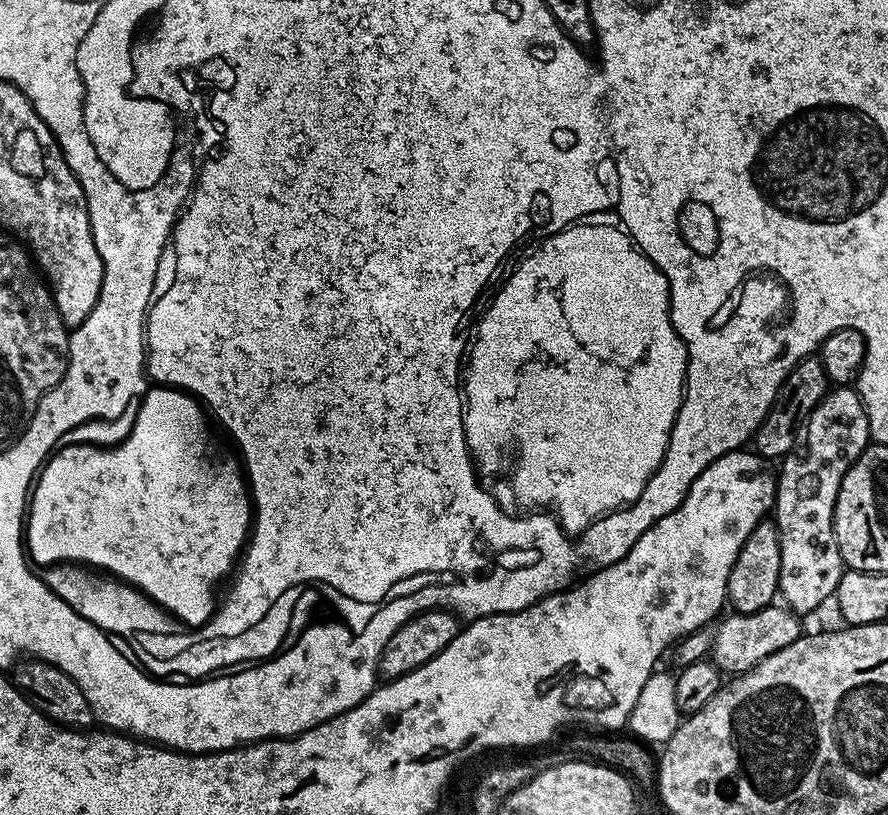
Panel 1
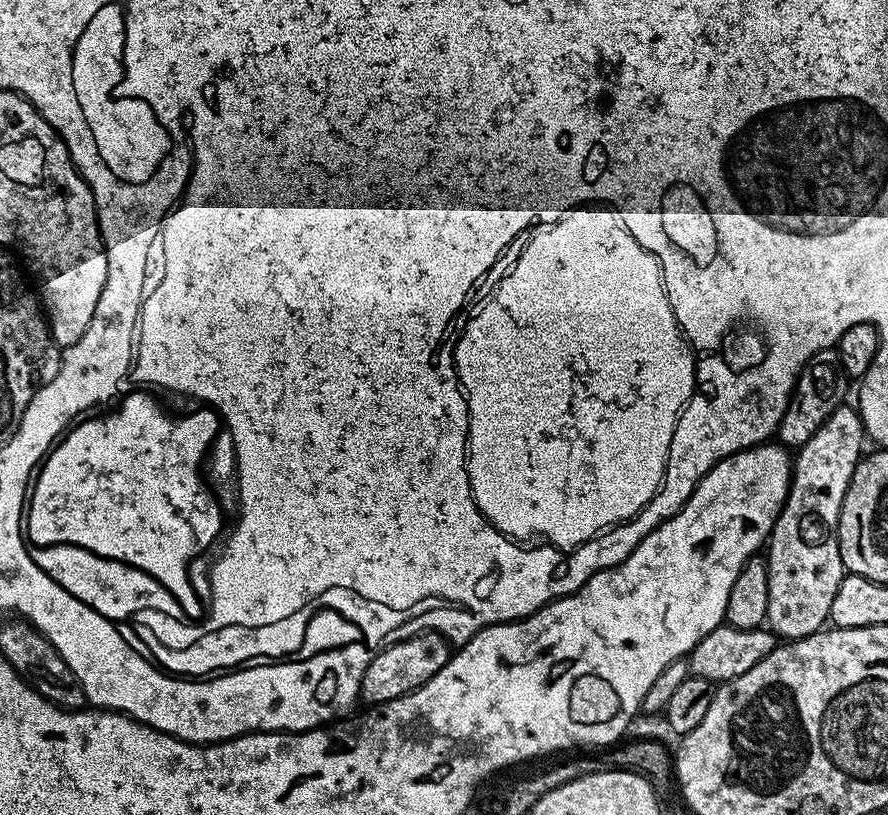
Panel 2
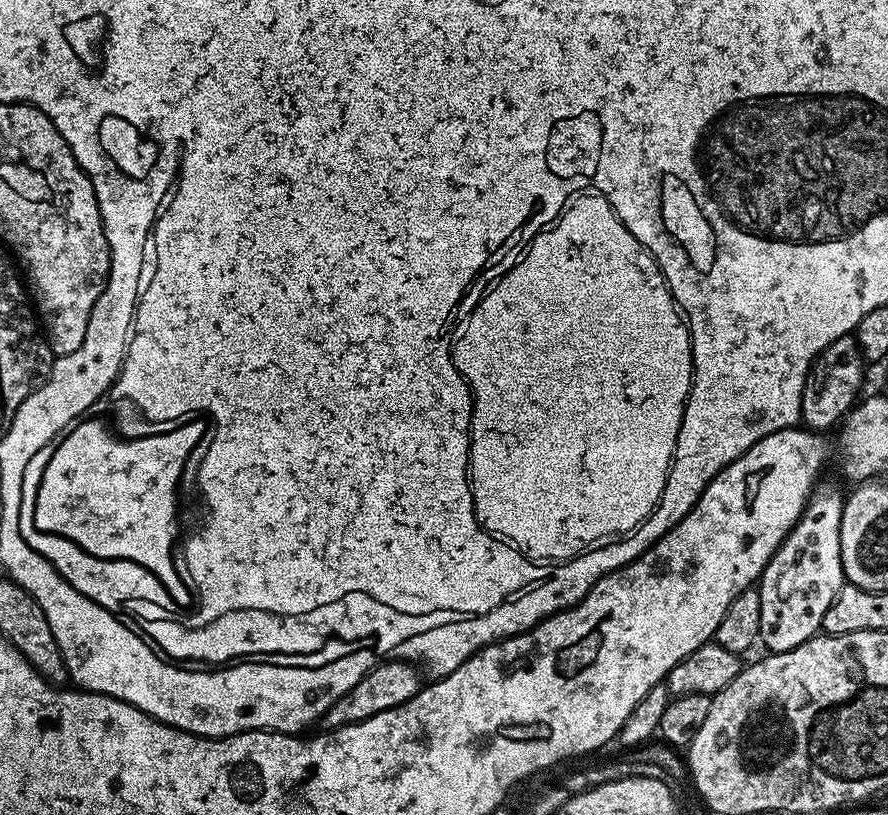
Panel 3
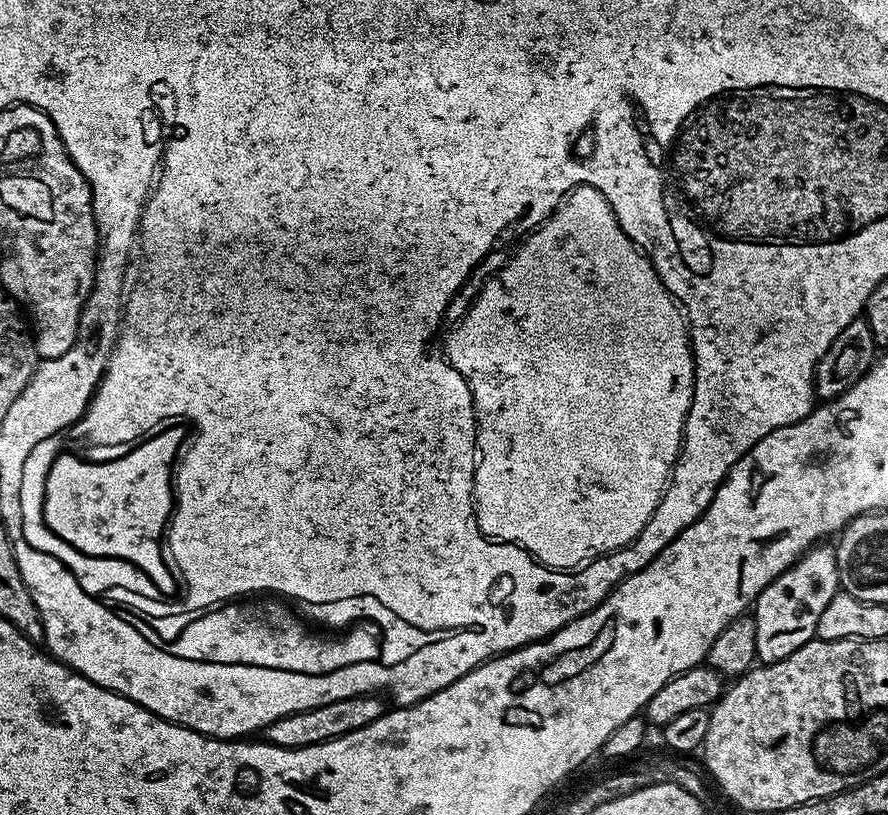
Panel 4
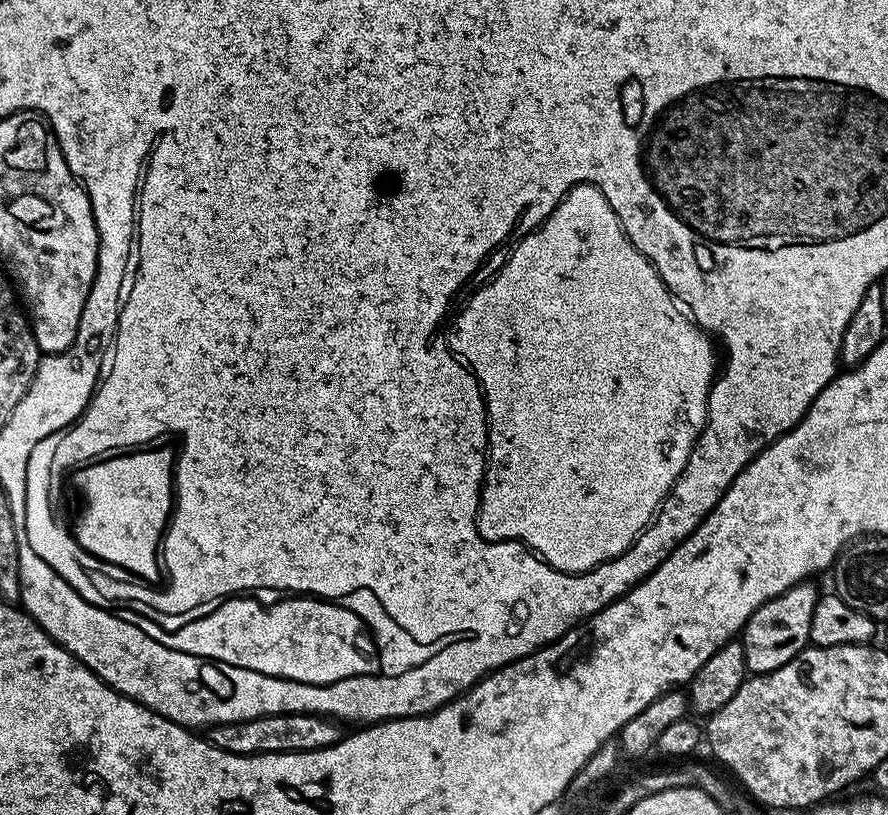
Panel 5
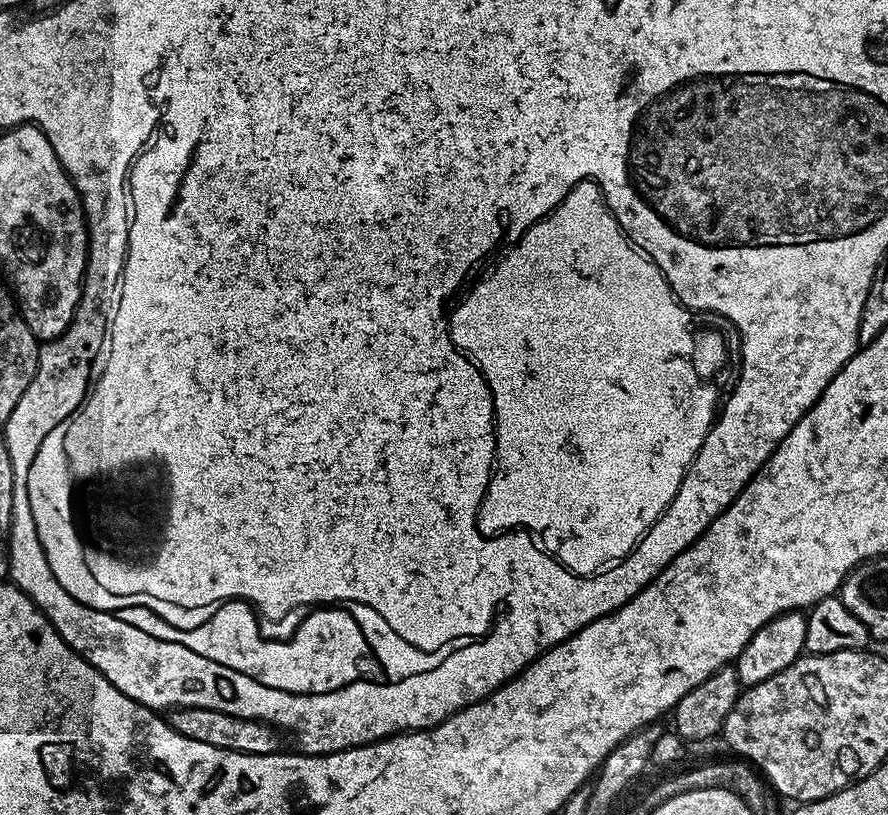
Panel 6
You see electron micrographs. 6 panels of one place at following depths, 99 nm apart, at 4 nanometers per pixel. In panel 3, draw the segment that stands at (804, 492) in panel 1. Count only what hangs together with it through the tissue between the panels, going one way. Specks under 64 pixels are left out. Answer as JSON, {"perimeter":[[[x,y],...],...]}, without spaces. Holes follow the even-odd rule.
{"perimeter":[[[817,491],[798,522],[790,530],[790,534],[778,546],[778,550],[770,558],[760,576],[758,587],[762,598],[762,630],[759,643],[765,644],[769,653],[785,652],[802,646],[802,642],[811,640],[821,631],[820,623],[826,618],[826,610],[830,610],[830,602],[842,590],[846,583],[842,570],[842,550],[840,549],[840,527],[842,526],[842,510],[845,497],[836,492]]]}

